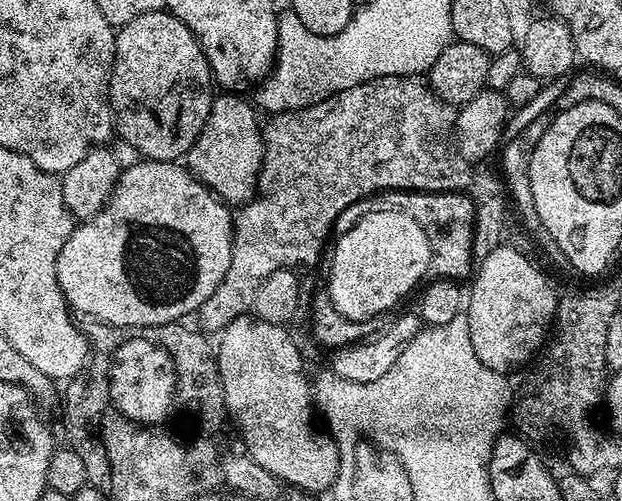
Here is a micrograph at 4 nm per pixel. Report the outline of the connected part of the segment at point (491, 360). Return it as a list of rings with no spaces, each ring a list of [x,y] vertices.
[[[501,245],[490,255],[481,258],[473,279],[474,283],[472,289],[470,285],[466,301],[466,316],[475,354],[482,363],[486,363],[486,367],[496,373],[505,374],[518,365],[525,366],[545,344],[549,327],[555,320],[558,292],[556,293],[544,272],[524,254],[507,245]]]

